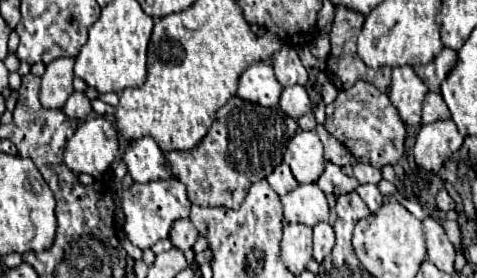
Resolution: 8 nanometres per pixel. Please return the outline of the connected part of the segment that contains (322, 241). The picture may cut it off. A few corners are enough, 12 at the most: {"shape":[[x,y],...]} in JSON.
{"shape":[[328,222],[314,226],[314,258],[318,262],[334,248]]}

